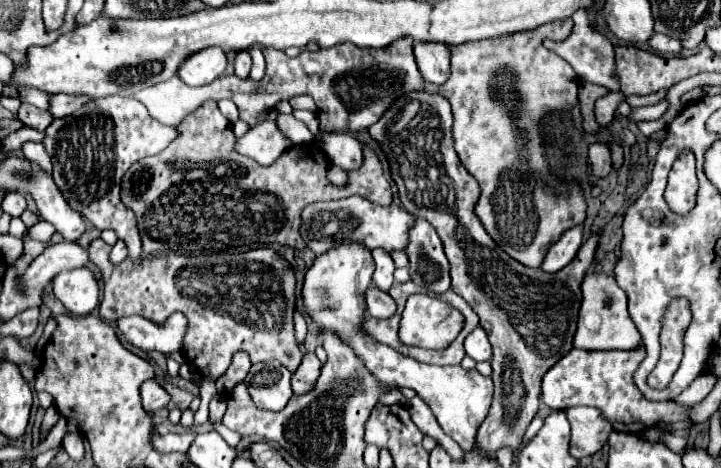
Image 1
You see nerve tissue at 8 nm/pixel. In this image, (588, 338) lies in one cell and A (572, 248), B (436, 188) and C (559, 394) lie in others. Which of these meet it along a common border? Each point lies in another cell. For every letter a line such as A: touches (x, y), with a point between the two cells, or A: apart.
A: apart
B: touches (579, 308)
C: touches (606, 349)

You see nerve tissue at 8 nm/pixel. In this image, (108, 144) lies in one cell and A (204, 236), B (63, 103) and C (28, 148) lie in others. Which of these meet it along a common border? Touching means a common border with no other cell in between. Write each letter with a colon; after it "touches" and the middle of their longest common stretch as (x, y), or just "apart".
A: touches (121, 188)
B: touches (72, 112)
C: touches (49, 156)

